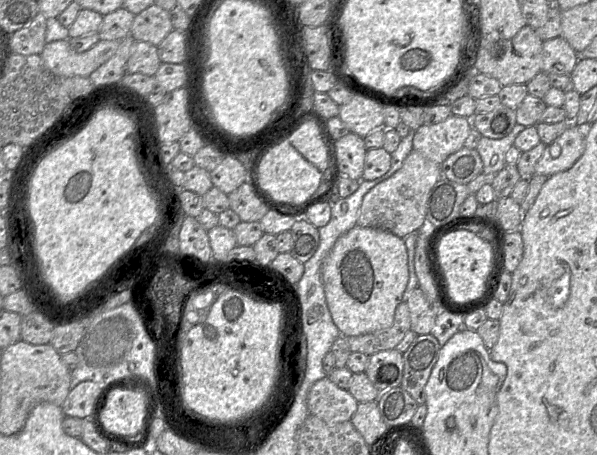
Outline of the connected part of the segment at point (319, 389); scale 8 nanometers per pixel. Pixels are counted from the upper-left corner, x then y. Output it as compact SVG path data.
M328 377L316 381L308 393L309 415L336 425L351 420L359 402L349 393L335 385Z

